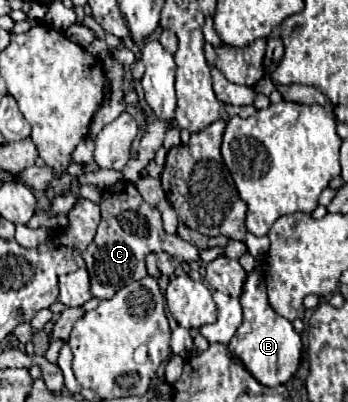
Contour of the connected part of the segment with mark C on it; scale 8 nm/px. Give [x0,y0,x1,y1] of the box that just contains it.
[84,180,200,300]

